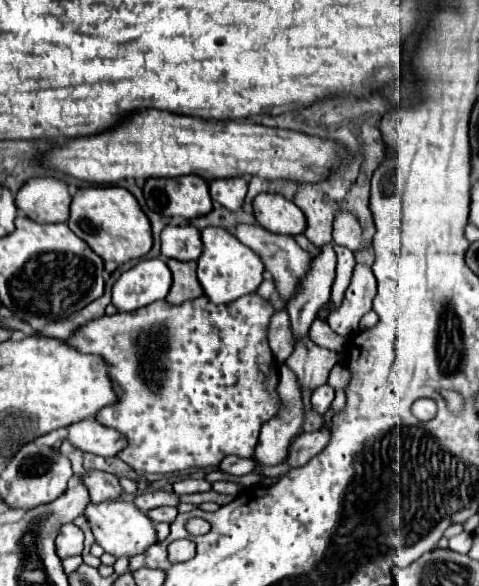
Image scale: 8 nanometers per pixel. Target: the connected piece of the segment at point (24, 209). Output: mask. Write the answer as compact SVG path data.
M56 178L28 180L16 194L20 214L38 224L56 224L68 220L72 196L68 186Z

